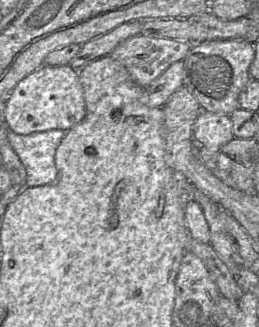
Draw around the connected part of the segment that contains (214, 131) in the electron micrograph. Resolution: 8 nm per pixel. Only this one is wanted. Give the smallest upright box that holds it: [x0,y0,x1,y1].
[192,110,235,148]

